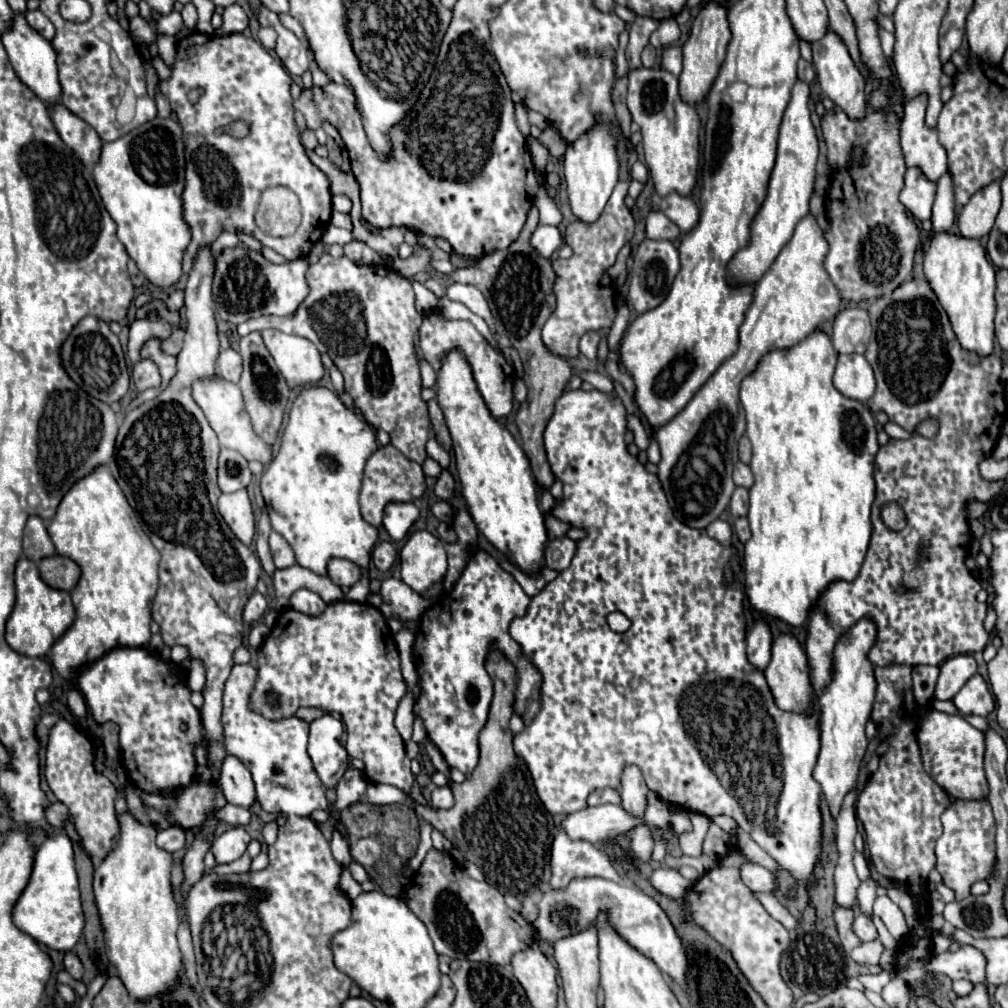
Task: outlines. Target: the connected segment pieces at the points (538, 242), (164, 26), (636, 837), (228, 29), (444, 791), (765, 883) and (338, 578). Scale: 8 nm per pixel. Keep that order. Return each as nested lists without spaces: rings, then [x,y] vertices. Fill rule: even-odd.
[[[538,226],[530,238],[530,244],[538,256],[552,258],[562,244],[562,232],[556,226]]]
[[[172,10],[172,12],[166,16],[158,18],[153,31],[156,36],[160,34],[166,34],[174,36],[183,26],[183,19],[180,12]]]
[[[638,826],[638,828],[630,830],[630,832],[626,834],[626,838],[628,838],[628,842],[630,842],[630,852],[632,852],[632,856],[636,856],[636,858],[642,860],[642,862],[650,860],[652,848],[654,848],[654,840],[652,840],[650,828]]]
[[[232,4],[224,10],[224,24],[214,30],[214,34],[218,36],[228,36],[228,34],[236,34],[236,32],[244,32],[248,28],[248,16],[246,12],[238,6],[238,4]]]
[[[442,786],[442,788],[436,788],[432,792],[432,806],[434,808],[452,808],[454,804],[454,796],[452,796],[452,790],[448,786]]]
[[[744,862],[740,866],[740,878],[742,882],[756,892],[774,892],[774,876],[770,870],[754,864],[754,862]]]
[[[330,558],[328,560],[328,578],[336,586],[350,588],[360,580],[362,574],[364,574],[364,570],[350,560],[342,560],[342,558]]]

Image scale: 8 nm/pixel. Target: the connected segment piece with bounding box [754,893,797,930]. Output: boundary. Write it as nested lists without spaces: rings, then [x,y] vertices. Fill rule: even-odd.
[[[754,893],[754,896],[760,901],[767,912],[776,920],[778,920],[786,929],[792,930],[796,928],[797,922],[788,910],[780,905],[780,902],[774,895],[768,893]]]

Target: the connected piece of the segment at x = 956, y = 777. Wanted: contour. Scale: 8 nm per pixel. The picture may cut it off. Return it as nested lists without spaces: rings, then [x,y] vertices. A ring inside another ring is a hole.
[[[928,710],[918,726],[918,744],[922,750],[924,770],[950,796],[972,800],[988,796],[988,782],[984,776],[984,734],[970,726],[964,718]]]

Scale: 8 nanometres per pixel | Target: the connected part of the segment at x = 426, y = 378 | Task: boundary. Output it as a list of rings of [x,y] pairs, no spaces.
[[[416,352],[418,356],[418,362],[420,362],[420,372],[422,372],[422,384],[428,388],[428,386],[434,386],[436,384],[436,372],[434,368],[424,360],[424,356],[420,352]]]

